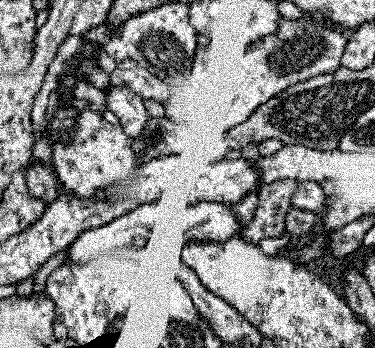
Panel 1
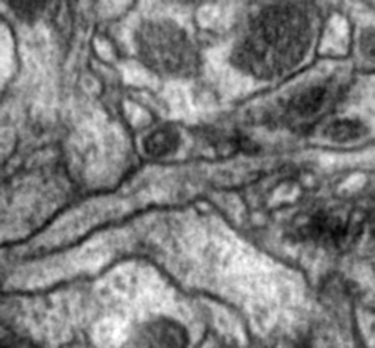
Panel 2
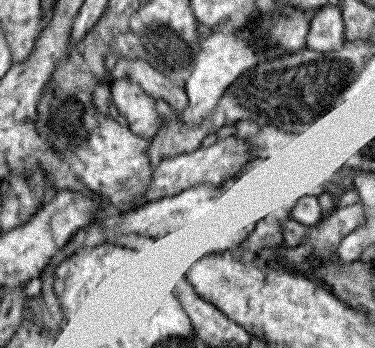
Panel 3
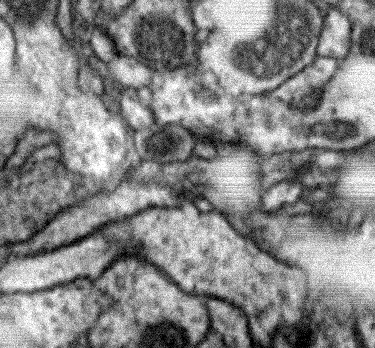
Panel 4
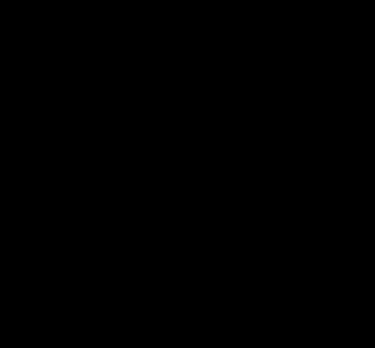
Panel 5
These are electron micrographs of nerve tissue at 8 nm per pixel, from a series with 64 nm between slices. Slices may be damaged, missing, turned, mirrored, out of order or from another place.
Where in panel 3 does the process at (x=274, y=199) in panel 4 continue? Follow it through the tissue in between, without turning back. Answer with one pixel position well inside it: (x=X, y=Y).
(x=308, y=213)

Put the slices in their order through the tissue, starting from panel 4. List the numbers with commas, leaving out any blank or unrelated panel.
4, 2, 1, 3

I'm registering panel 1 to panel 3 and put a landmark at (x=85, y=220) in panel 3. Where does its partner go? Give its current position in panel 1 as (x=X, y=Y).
(x=81, y=228)

